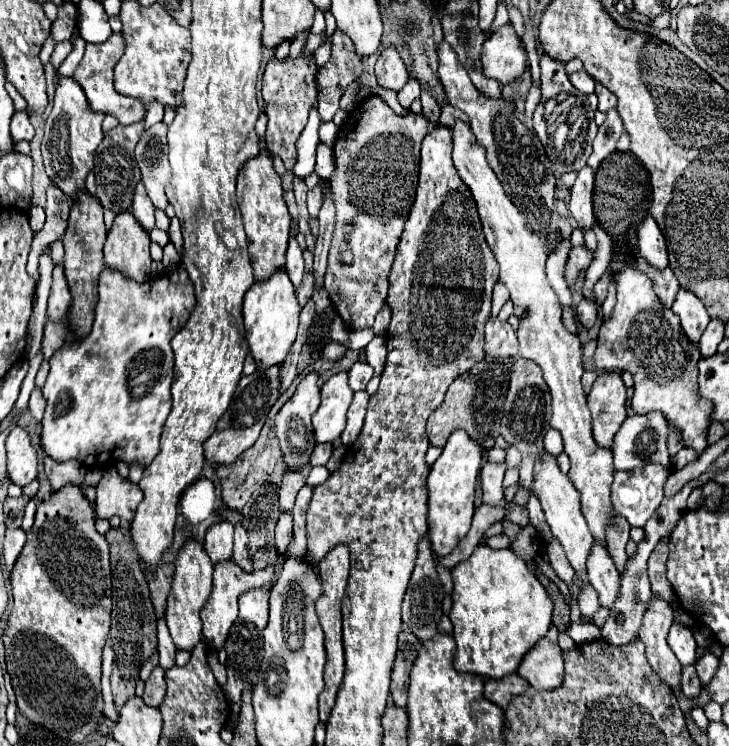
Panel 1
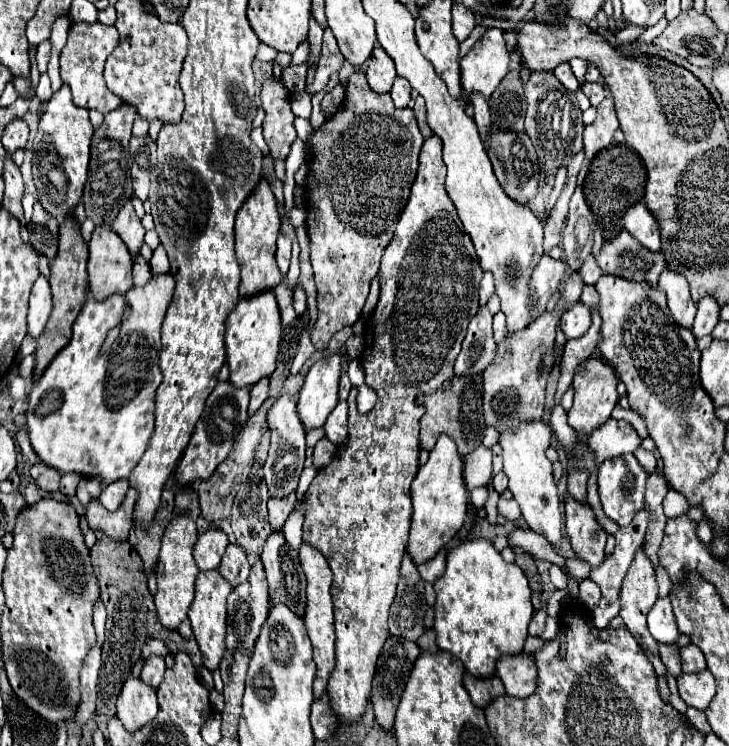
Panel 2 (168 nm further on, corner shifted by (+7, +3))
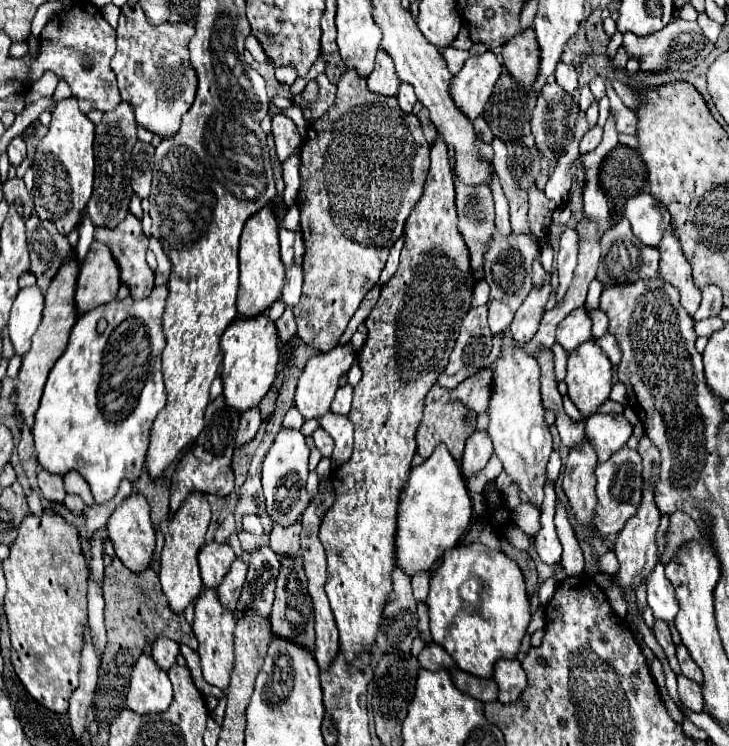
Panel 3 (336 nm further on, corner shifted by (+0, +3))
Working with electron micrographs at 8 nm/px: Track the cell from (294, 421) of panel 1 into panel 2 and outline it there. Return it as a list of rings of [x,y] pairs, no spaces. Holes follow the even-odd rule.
[[[289,395],[279,397],[275,405],[269,409],[267,423],[271,429],[271,447],[269,447],[267,461],[263,465],[263,479],[267,483],[271,497],[283,499],[297,489],[303,463],[305,463],[305,431],[297,417],[297,403]]]

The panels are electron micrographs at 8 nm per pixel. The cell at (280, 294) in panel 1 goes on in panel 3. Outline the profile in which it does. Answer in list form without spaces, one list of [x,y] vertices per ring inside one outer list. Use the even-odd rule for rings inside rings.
[[[260,313],[250,319],[246,317],[234,319],[220,339],[220,349],[224,355],[220,377],[224,383],[222,395],[226,397],[226,403],[236,411],[246,411],[258,405],[276,379],[280,353],[278,353],[278,333],[274,321],[266,313]]]

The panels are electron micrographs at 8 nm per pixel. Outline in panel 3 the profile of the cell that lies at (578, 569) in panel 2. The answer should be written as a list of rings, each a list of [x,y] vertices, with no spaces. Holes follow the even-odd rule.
[[[606,551],[604,555],[600,555],[600,557],[596,559],[596,567],[598,567],[600,571],[604,571],[604,573],[616,575],[616,571],[618,571],[618,559],[616,559],[616,555],[614,555],[612,551]]]

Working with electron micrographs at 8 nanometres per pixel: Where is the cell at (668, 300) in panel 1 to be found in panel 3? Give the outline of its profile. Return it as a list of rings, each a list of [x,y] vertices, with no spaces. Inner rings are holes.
[[[620,219],[614,227],[610,227],[602,235],[602,259],[598,267],[598,281],[602,285],[620,285],[620,283],[634,283],[638,279],[652,279],[658,277],[658,265],[660,265],[660,253],[656,247],[642,245],[636,235],[630,229],[628,219]],[[636,251],[640,255],[636,255]]]

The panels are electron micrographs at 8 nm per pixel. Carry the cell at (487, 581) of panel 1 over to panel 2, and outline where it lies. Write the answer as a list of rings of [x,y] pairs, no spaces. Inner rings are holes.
[[[473,539],[457,545],[447,553],[447,569],[433,583],[435,587],[435,619],[433,629],[437,633],[437,645],[443,651],[453,653],[473,677],[493,677],[495,663],[503,655],[517,655],[527,639],[527,625],[533,617],[531,589],[527,577],[515,563],[503,561],[499,551],[487,539]]]

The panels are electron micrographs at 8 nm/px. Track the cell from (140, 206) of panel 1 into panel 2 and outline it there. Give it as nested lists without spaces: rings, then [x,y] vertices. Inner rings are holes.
[[[127,201],[123,205],[123,209],[119,211],[117,219],[113,221],[111,229],[121,237],[121,241],[127,245],[131,257],[135,259],[139,255],[139,249],[143,245],[143,235],[145,235],[145,229],[141,225],[141,219],[135,215],[135,209],[131,205],[131,201]]]

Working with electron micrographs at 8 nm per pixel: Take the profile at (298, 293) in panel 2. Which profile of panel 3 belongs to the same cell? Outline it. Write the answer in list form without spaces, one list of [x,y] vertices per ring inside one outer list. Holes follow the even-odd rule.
[[[292,265],[286,269],[286,283],[282,291],[282,300],[285,306],[296,306],[302,297],[302,269]]]

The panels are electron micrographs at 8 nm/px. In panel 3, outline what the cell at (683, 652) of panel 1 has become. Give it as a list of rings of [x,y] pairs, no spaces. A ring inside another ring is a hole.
[[[662,563],[656,565],[656,569],[650,575],[646,587],[648,587],[648,605],[654,613],[654,617],[658,621],[674,623],[676,613],[678,613],[678,601],[676,601],[674,589],[672,589],[672,583],[664,575],[664,565]]]

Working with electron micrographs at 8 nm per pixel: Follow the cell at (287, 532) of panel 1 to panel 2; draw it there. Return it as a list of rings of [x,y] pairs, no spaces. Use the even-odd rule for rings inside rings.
[[[273,531],[263,549],[263,565],[269,581],[271,605],[287,605],[297,617],[305,615],[305,573],[299,555],[291,549],[283,533]]]

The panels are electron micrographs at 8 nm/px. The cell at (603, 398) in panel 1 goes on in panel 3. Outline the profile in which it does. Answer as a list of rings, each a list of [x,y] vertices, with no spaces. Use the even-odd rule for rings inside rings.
[[[594,339],[582,343],[578,349],[570,351],[568,355],[568,375],[566,375],[566,385],[568,385],[568,397],[572,399],[572,403],[578,407],[578,411],[582,413],[582,417],[590,417],[598,411],[598,407],[610,399],[610,391],[612,391],[612,363],[610,359],[600,351],[600,347],[596,345]]]

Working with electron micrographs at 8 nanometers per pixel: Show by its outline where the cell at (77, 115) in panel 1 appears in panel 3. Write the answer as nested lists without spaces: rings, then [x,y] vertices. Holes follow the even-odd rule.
[[[68,97],[68,99],[58,101],[54,111],[52,111],[52,123],[48,127],[48,133],[44,135],[44,139],[36,147],[34,161],[36,161],[36,169],[38,169],[40,177],[36,177],[36,183],[34,183],[34,187],[38,189],[34,195],[34,209],[36,209],[36,215],[40,219],[54,221],[56,229],[62,235],[68,235],[76,227],[76,223],[80,221],[80,217],[86,209],[86,203],[92,195],[92,183],[94,183],[94,149],[92,149],[92,143],[94,143],[94,123],[78,109],[76,97]]]

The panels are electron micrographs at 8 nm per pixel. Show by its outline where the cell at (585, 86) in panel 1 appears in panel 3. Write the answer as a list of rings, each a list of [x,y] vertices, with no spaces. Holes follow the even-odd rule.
[[[558,63],[556,67],[556,83],[568,91],[568,93],[574,93],[578,89],[578,71],[574,65],[566,65],[566,63]]]

